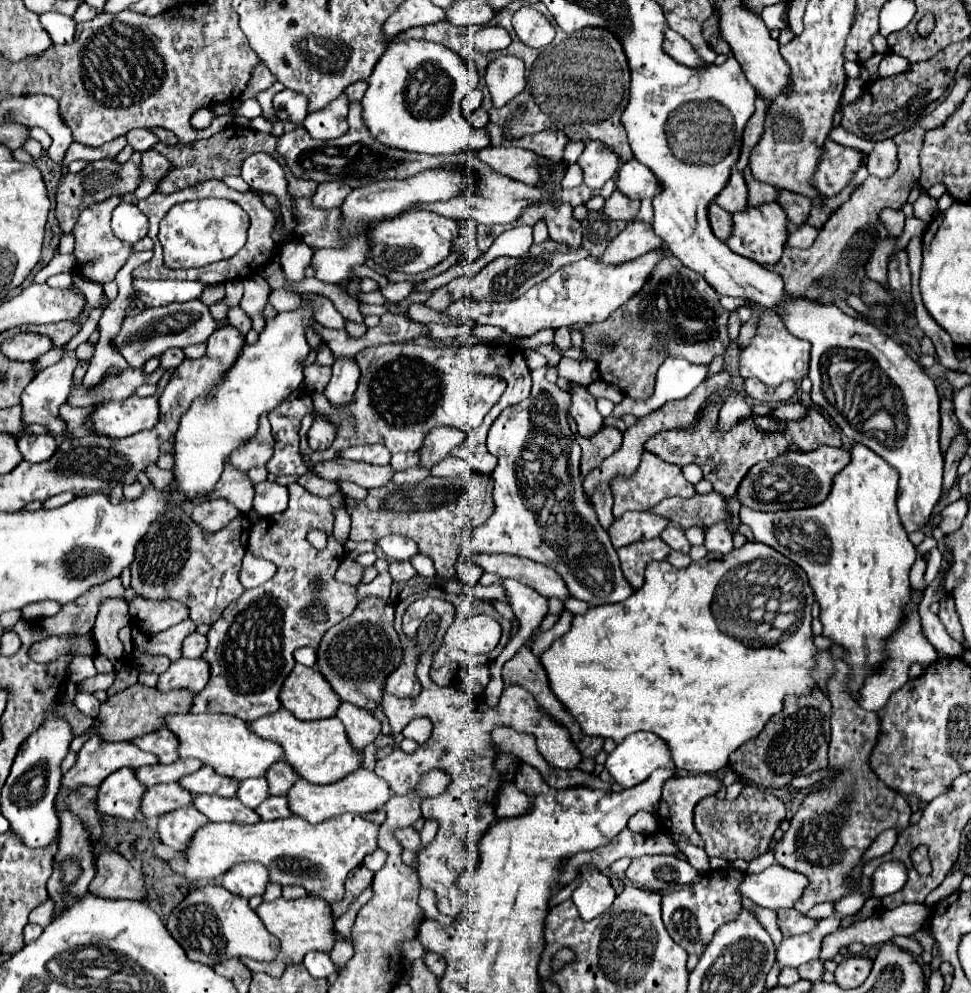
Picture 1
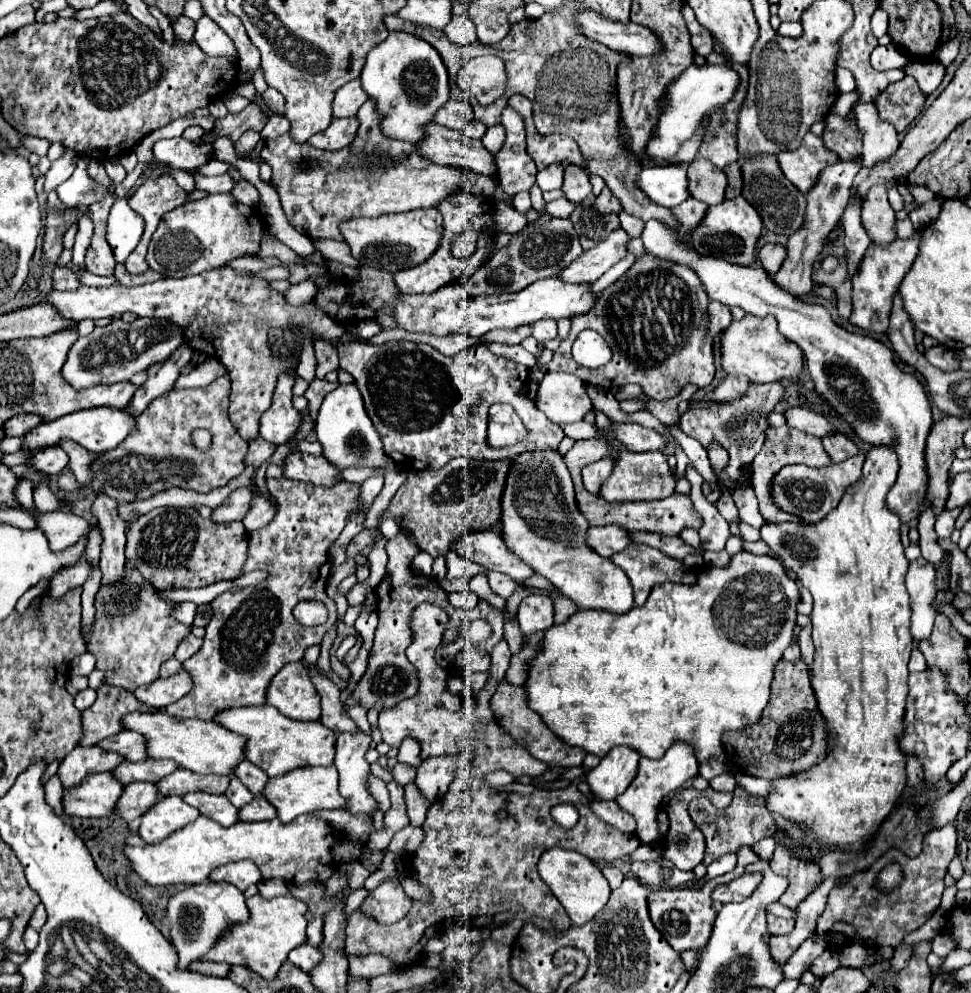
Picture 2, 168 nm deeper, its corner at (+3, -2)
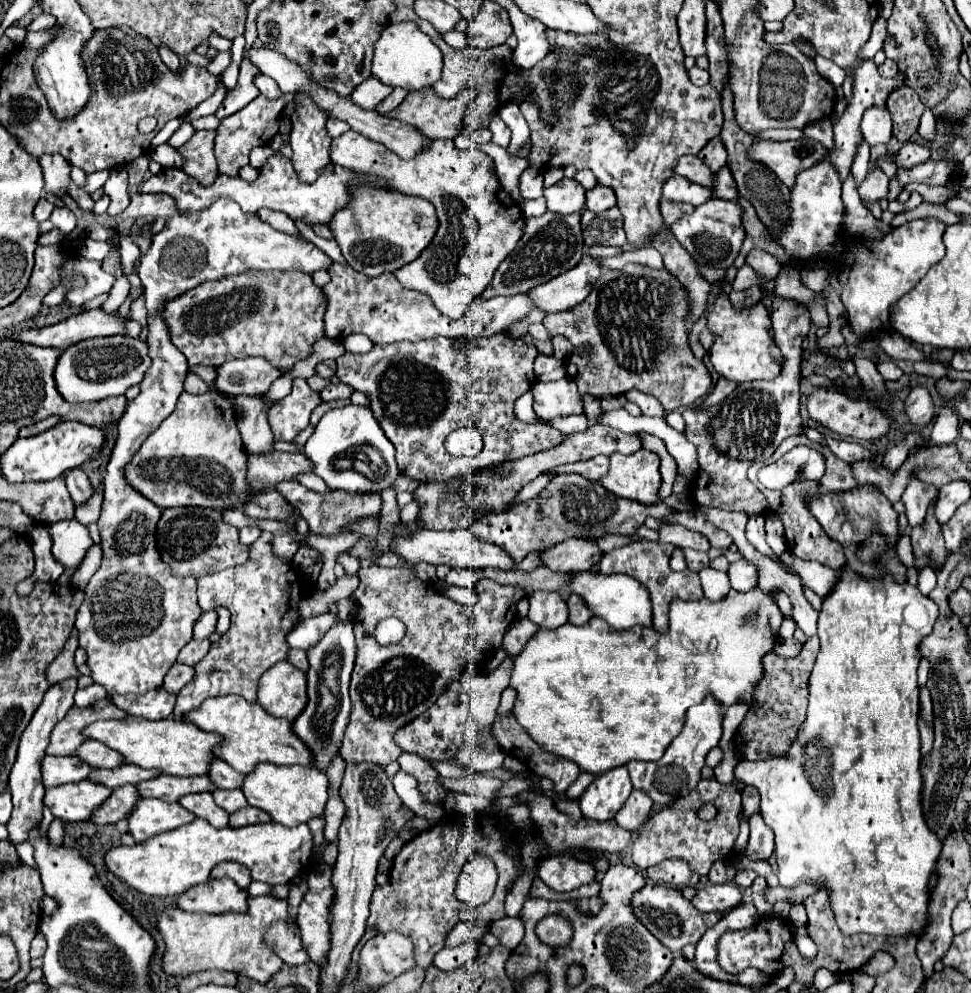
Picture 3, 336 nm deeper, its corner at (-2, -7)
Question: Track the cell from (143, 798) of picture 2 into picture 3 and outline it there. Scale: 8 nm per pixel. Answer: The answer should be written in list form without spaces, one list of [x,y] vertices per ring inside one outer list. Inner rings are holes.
[[[133,785],[117,787],[117,789],[113,789],[113,795],[109,795],[109,799],[105,799],[105,803],[101,803],[101,807],[97,807],[97,811],[93,811],[89,821],[95,825],[117,823],[119,819],[125,819],[129,815],[129,811],[133,809],[137,799],[139,799],[139,795]]]

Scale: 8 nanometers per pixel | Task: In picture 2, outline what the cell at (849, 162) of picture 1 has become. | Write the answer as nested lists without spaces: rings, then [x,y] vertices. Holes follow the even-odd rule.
[[[808,132],[804,136],[800,148],[794,152],[788,152],[788,150],[782,152],[778,156],[778,162],[780,162],[784,176],[798,190],[808,194],[808,190],[812,190],[812,184],[820,176],[820,170],[824,170],[824,166],[836,162],[836,158],[838,158],[838,154],[828,150],[820,136]]]

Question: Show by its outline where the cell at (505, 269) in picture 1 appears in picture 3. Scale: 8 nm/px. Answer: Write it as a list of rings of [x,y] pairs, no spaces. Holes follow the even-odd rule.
[[[545,211],[541,217],[527,219],[525,233],[519,239],[513,253],[499,265],[495,271],[493,283],[483,291],[485,299],[497,297],[497,295],[517,295],[533,289],[535,285],[541,285],[553,277],[557,277],[563,271],[573,269],[579,259],[583,257],[583,237],[581,237],[581,213],[571,215],[557,215],[551,211]]]

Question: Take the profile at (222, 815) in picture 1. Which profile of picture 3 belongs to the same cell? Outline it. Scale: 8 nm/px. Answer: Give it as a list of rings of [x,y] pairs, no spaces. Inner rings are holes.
[[[193,793],[193,795],[185,795],[179,799],[179,803],[195,813],[197,817],[201,819],[207,819],[213,827],[221,829],[221,827],[227,827],[227,821],[229,821],[229,815],[225,811],[221,811],[221,807],[215,805],[211,793]]]

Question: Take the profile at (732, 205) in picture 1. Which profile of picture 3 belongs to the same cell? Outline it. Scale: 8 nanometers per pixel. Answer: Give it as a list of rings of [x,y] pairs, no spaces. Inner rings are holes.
[[[683,155],[683,157],[677,161],[677,165],[675,165],[673,171],[675,171],[677,175],[683,175],[685,179],[689,179],[689,181],[693,181],[693,183],[701,183],[701,185],[705,185],[705,187],[713,187],[713,181],[711,181],[713,173],[711,173],[709,167],[705,167],[705,163],[701,163],[701,159],[695,157],[695,155]]]

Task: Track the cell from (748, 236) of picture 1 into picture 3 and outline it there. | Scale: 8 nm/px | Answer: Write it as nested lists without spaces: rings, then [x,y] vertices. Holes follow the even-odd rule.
[[[709,199],[707,203],[695,207],[693,213],[685,215],[677,223],[671,225],[671,233],[677,237],[677,241],[687,249],[687,253],[699,263],[707,267],[731,267],[733,259],[737,257],[745,231],[743,231],[743,221],[741,221],[741,209],[733,201],[723,201],[723,199]]]

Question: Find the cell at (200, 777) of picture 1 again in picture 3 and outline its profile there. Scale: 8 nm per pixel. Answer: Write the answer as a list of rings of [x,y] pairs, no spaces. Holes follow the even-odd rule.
[[[159,775],[157,779],[149,779],[145,783],[135,785],[141,797],[155,797],[167,803],[177,801],[183,795],[189,793],[201,793],[201,791],[213,791],[211,779],[207,775],[195,775],[195,777],[173,777],[173,775]]]

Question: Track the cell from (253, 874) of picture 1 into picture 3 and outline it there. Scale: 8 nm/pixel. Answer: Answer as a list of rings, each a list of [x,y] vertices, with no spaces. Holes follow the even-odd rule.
[[[229,861],[229,863],[219,863],[217,867],[213,867],[211,877],[215,877],[215,879],[229,877],[229,879],[233,879],[241,889],[247,889],[247,885],[251,883],[249,871],[245,871],[245,867],[241,867],[239,863],[233,863],[233,861]]]

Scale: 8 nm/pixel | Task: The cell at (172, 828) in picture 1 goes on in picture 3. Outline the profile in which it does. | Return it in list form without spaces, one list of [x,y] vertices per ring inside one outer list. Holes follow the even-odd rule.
[[[139,799],[127,815],[129,823],[129,835],[141,843],[161,831],[171,831],[181,825],[187,825],[195,819],[193,813],[189,813],[179,803],[165,803],[161,799]]]

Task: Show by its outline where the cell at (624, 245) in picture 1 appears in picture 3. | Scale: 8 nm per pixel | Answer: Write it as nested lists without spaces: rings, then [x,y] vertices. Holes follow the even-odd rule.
[[[583,255],[577,267],[557,275],[555,279],[551,279],[549,283],[543,283],[541,287],[533,287],[533,291],[527,291],[527,293],[529,297],[533,297],[533,305],[543,313],[567,311],[579,305],[589,295],[599,275],[601,275],[601,269],[595,263],[595,259],[589,255]]]

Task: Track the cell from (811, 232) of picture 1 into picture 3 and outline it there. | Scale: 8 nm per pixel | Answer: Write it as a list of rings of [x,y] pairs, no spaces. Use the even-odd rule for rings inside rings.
[[[751,249],[747,253],[747,257],[745,257],[745,263],[757,271],[757,275],[759,275],[761,281],[775,279],[777,273],[779,273],[779,269],[781,269],[779,261],[771,253],[767,253],[763,249]]]

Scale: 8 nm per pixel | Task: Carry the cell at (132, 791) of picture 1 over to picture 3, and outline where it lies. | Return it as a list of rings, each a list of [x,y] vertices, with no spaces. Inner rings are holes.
[[[91,781],[67,783],[61,787],[45,789],[43,803],[51,809],[51,813],[63,823],[85,821],[107,797],[111,795],[109,787],[95,785]]]

